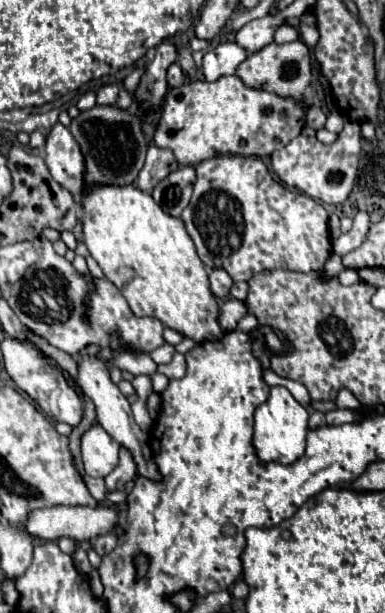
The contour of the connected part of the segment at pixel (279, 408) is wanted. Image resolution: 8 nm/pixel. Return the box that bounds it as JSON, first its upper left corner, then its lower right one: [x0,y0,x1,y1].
[254,386,308,464]

